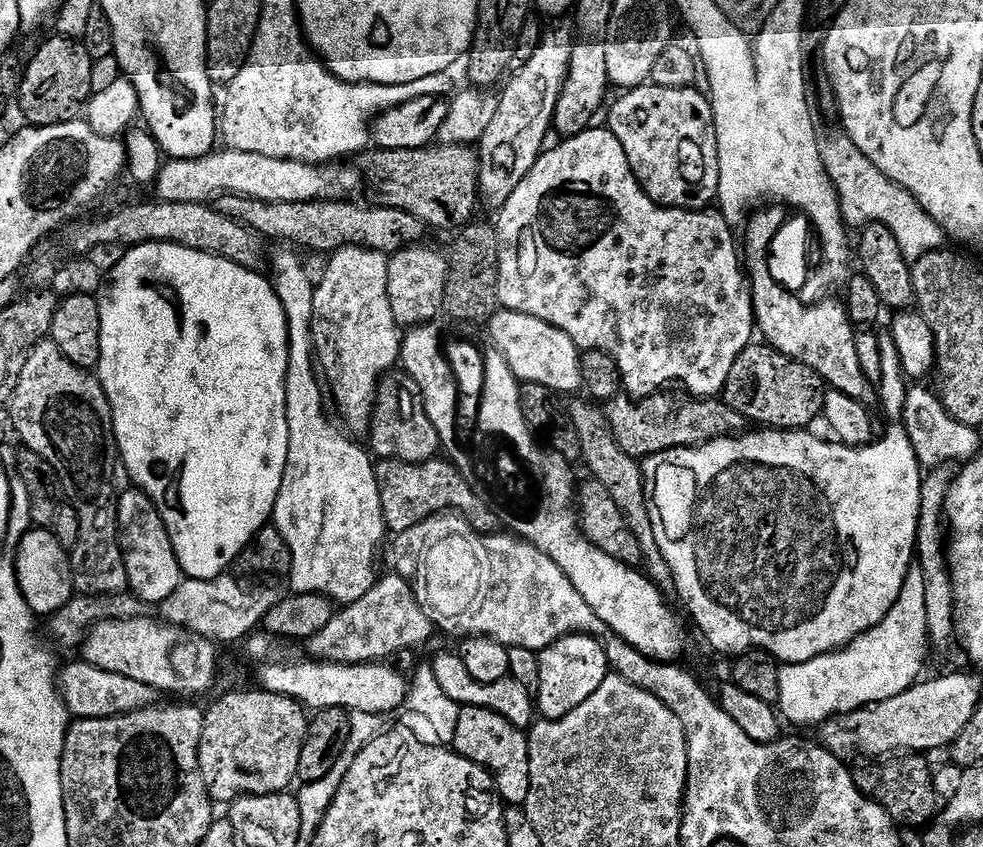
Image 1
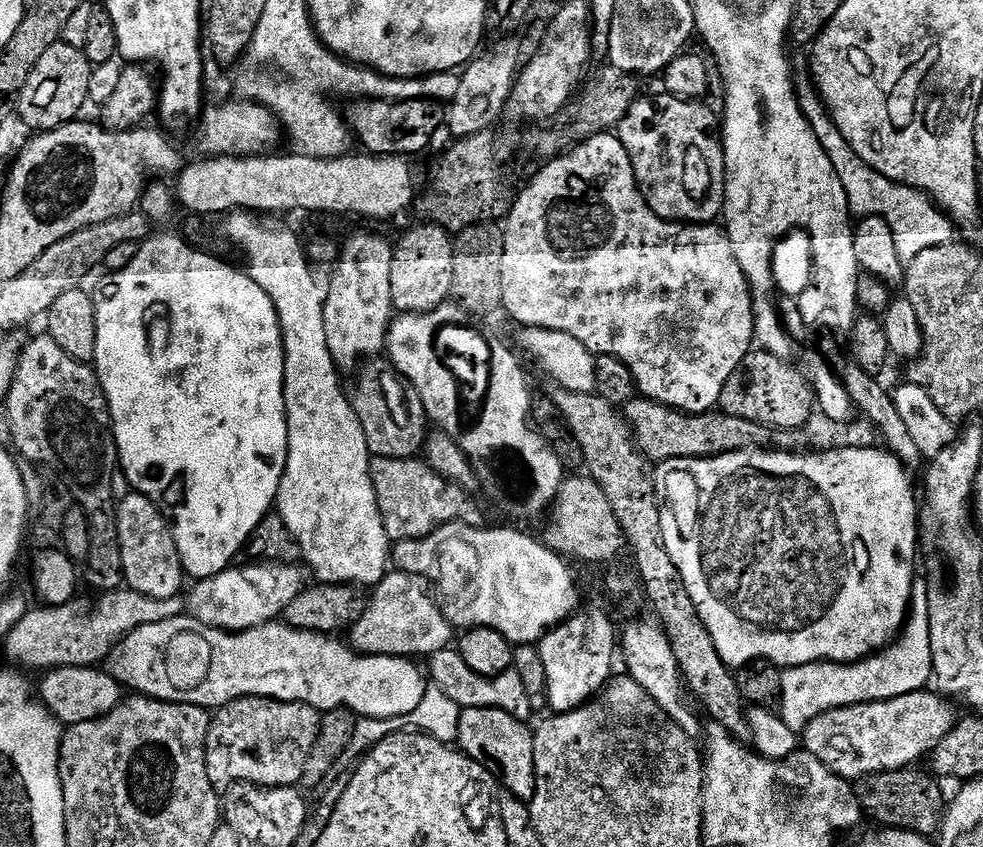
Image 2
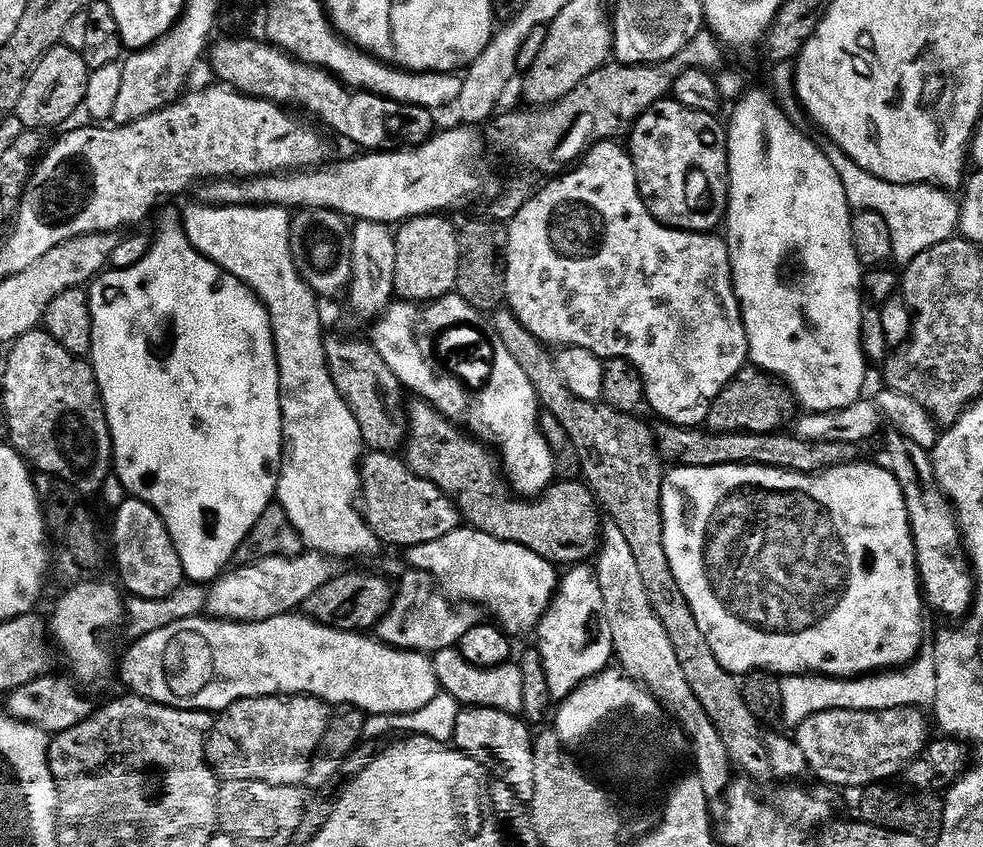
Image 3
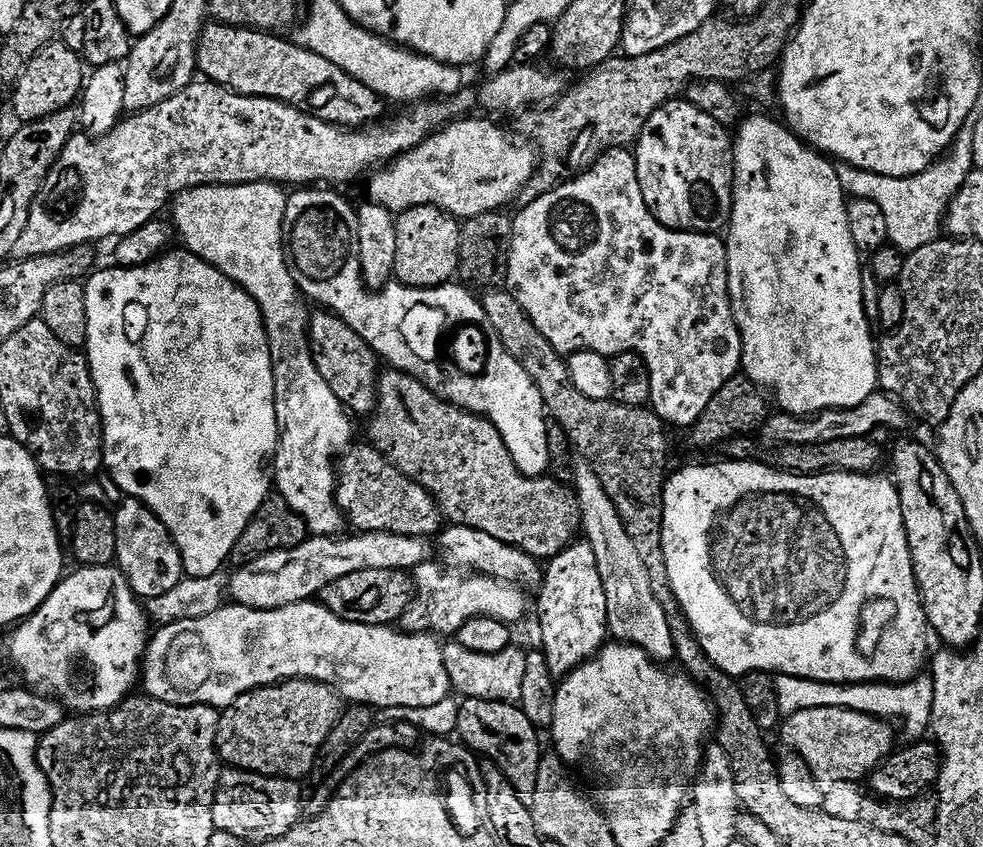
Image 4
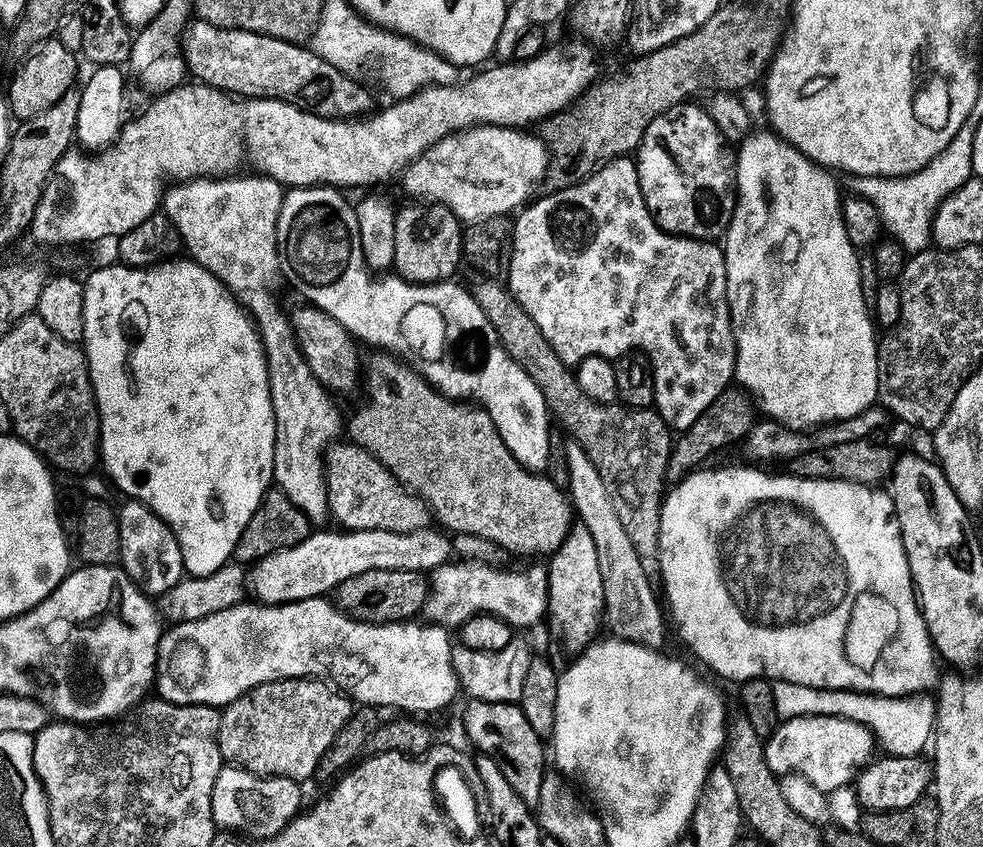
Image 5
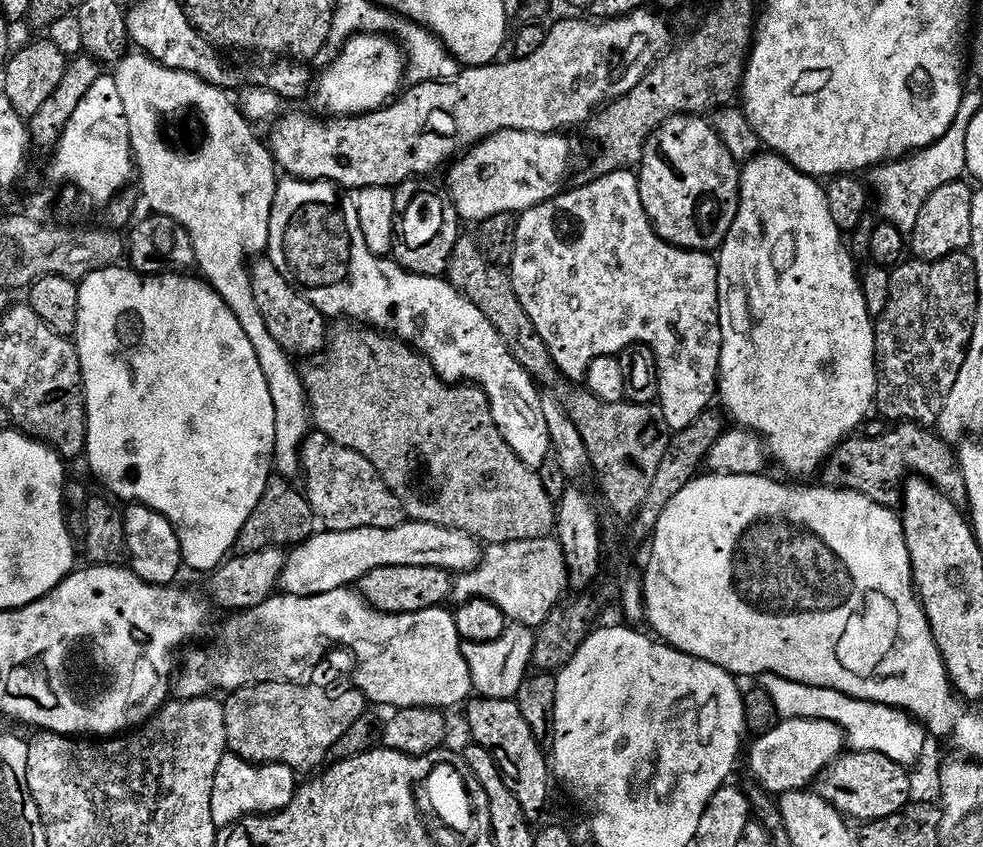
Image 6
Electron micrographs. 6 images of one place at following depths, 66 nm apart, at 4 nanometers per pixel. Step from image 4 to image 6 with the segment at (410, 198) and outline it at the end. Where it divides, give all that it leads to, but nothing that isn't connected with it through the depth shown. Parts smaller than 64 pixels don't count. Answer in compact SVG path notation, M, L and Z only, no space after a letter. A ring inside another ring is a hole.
M502 130L467 149L447 169L446 191L461 221L483 222L498 214L519 214L559 196L569 183L568 171L572 168L572 148L564 136Z

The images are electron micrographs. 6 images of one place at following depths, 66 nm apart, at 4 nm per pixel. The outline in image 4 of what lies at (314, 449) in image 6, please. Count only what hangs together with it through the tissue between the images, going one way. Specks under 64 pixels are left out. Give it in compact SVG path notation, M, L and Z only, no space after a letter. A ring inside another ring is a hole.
M375 446L364 448L349 447L338 460L338 475L336 477L336 505L344 513L347 523L361 533L389 532L399 536L423 536L432 538L441 531L442 513L440 505L432 495L420 484L416 484L408 476L404 476Z

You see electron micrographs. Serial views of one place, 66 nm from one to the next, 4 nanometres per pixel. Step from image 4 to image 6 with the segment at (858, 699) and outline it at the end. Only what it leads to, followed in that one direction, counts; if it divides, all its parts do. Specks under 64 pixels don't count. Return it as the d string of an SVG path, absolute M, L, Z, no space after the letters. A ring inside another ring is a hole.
M777 676L759 677L758 684L766 690L766 694L770 694L770 698L774 698L774 706L778 706L778 714L783 719L829 720L844 730L847 743L853 749L877 752L905 766L913 766L912 764L918 763L925 755L925 751L920 749L920 744L908 744L908 736L900 736L900 728L904 728L904 724L896 724L896 720L900 720L900 710L879 704L876 712L880 712L880 720L884 720L884 716L892 716L892 720L888 720L888 724L876 724L876 720L868 720L868 724L872 724L872 732L880 728L880 732L896 732L896 736L860 736L860 728L868 728L868 724L860 724L860 716L864 716L864 700L855 700L853 696L847 696L833 688L815 688Z

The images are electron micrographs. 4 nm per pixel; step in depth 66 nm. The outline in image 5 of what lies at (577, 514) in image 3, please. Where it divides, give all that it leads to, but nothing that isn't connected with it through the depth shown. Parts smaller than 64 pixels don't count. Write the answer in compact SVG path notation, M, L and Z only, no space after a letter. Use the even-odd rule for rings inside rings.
M376 350L371 354L373 356L369 358L368 365L365 366L364 364L362 368L362 384L364 382L365 386L368 387L368 396L372 399L372 405L369 408L358 409L353 414L352 421L349 424L347 421L346 432L348 428L349 434L352 435L349 436L351 443L364 448L370 455L376 456L378 462L382 462L382 466L389 468L392 471L392 477L428 508L435 523L441 529L447 530L449 533L457 532L460 536L473 536L476 540L485 540L488 544L497 544L498 547L505 548L508 552L518 552L522 556L534 556L538 552L556 553L562 546L562 542L566 542L568 531L574 523L574 509L569 497L561 489L556 488L554 482L548 479L547 475L529 472L527 468L521 466L518 458L514 458L514 454L506 446L506 442L502 442L502 434L498 434L498 426L494 426L494 422L485 408L481 408L472 402L461 402L445 396L439 387L429 384L411 364L403 359L383 350Z

